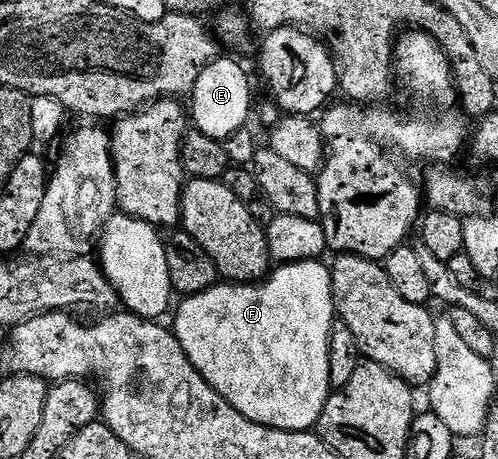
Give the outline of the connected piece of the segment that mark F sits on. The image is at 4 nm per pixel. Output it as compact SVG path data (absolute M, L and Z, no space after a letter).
M308 260L294 261L288 264L281 264L273 268L268 276L259 283L217 283L211 289L201 293L193 293L185 296L176 313L176 325L174 332L182 351L190 359L192 366L204 376L206 383L218 391L233 405L246 419L250 419L259 425L265 425L267 429L285 429L291 433L302 433L311 430L317 424L328 401L328 395L332 389L330 379L330 359L328 358L328 336L332 330L332 323L336 311L336 304L332 301L332 270L324 261Z

